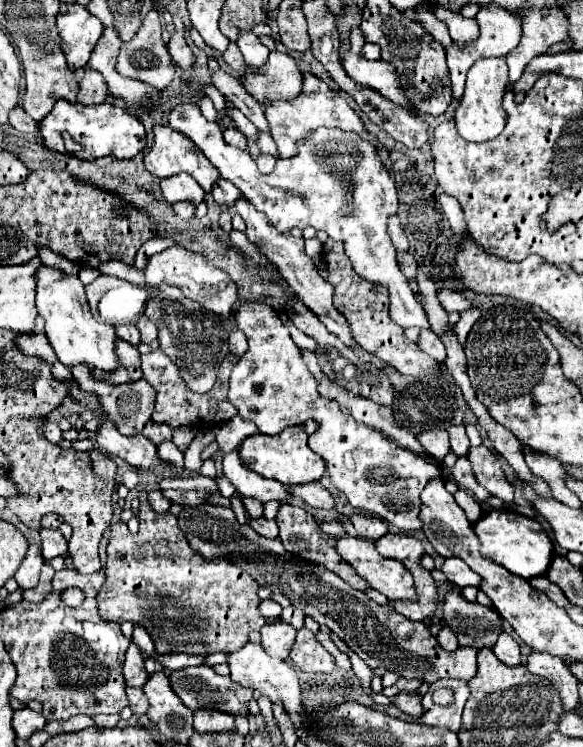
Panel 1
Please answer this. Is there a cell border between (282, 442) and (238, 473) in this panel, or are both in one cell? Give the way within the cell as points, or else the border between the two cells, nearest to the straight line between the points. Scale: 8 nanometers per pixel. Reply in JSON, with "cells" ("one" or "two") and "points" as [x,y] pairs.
{"cells":"two","points":[[238,449],[243,465],[246,465],[252,472],[258,473],[260,476],[268,478],[268,480],[280,481],[280,484],[285,484],[286,486]]}

